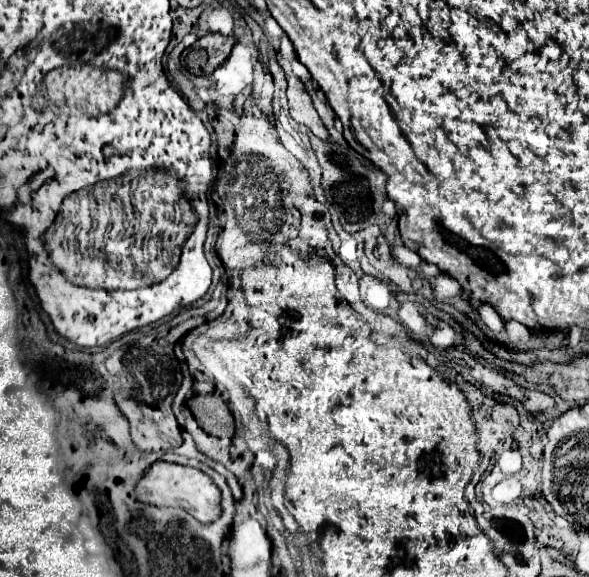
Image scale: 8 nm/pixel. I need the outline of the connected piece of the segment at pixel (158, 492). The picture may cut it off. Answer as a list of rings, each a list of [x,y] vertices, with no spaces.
[[[156,462],[142,476],[142,480],[138,482],[136,494],[138,494],[138,498],[142,502],[150,502],[150,504],[156,504],[156,506],[184,508],[192,516],[196,516],[198,520],[202,520],[202,524],[214,522],[222,514],[218,486],[204,472],[200,472],[196,468],[188,468],[188,466],[178,466],[178,464],[168,464],[168,462]]]

